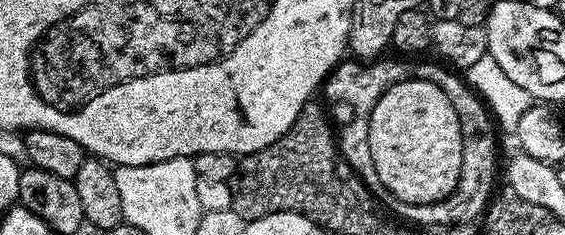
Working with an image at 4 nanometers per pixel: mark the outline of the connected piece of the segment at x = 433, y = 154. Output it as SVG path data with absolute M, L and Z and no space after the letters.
M398 80L393 86L389 86L389 90L385 90L385 94L381 94L381 98L377 98L377 106L373 106L373 114L369 118L369 154L373 154L373 166L377 170L377 178L381 178L385 190L389 190L389 194L394 199L401 203L432 204L453 194L453 190L461 178L462 153L461 122L457 118L457 110L453 110L453 102L449 102L449 94L445 94L445 90L441 90L441 86L428 80Z

